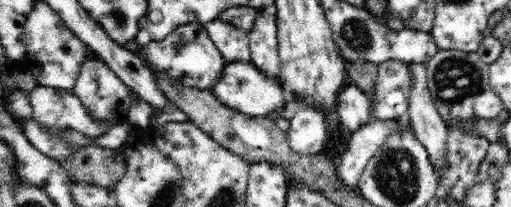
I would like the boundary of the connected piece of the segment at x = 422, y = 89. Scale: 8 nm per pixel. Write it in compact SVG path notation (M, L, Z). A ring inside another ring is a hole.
M408 63L408 66L412 73L412 86L406 117L415 137L426 146L430 164L437 173L447 152L447 125L432 100L427 85L426 63Z

